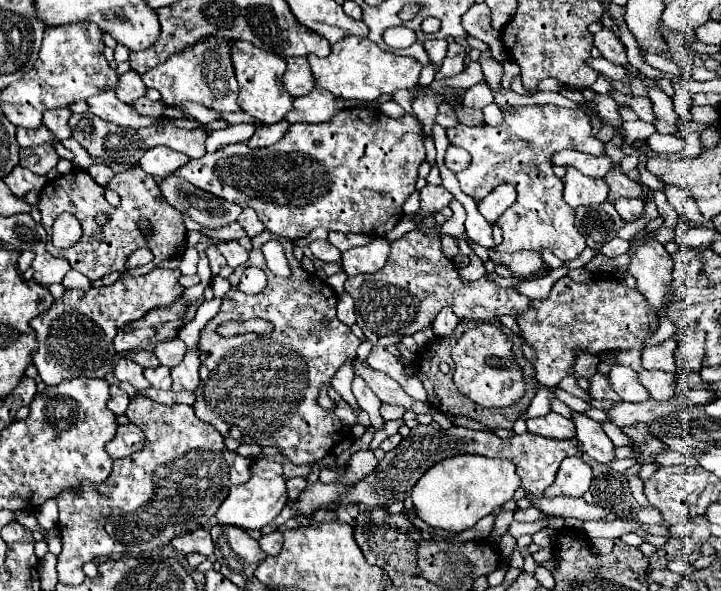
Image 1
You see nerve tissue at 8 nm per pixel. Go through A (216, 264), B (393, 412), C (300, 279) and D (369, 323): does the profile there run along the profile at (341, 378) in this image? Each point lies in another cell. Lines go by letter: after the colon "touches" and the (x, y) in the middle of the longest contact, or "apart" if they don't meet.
A: apart
B: apart
C: touches (344, 398)
D: apart

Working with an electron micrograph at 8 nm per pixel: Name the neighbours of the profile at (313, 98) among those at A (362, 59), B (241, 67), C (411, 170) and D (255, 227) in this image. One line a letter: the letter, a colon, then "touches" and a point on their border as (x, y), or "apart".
A: touches (331, 92)
B: touches (291, 108)
C: touches (318, 122)
D: apart

